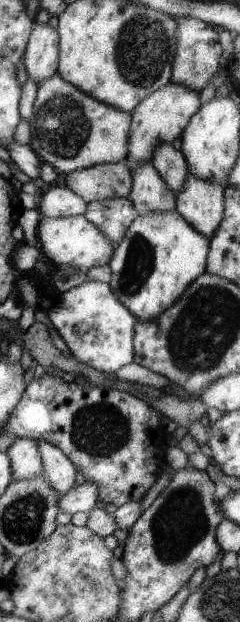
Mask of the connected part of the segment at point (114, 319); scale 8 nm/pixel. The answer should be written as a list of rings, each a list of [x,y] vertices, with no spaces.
[[[86,280],[63,294],[53,294],[53,298],[48,317],[79,362],[116,374],[120,367],[135,361],[134,335],[138,318],[115,296],[110,284]]]

